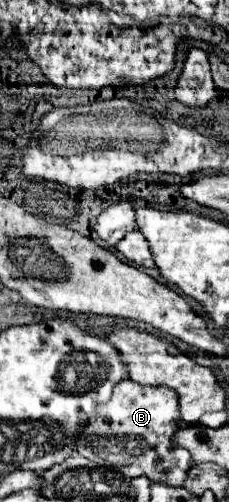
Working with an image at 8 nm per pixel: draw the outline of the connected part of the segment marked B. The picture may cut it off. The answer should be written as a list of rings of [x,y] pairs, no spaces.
[[[122,378],[108,402],[98,404],[90,422],[76,436],[76,450],[100,466],[112,468],[128,478],[148,476],[152,482],[182,486],[186,472],[192,468],[188,450],[172,446],[172,432],[178,420],[178,398],[166,386],[140,386],[130,378]]]

